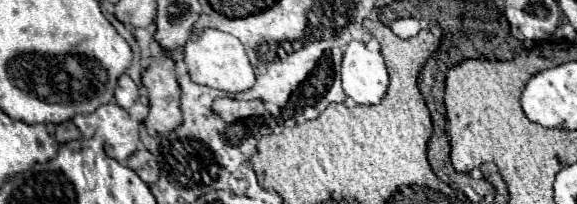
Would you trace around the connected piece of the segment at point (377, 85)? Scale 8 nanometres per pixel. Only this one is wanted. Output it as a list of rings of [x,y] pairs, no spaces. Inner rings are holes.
[[[352,41],[342,59],[342,89],[358,105],[376,105],[386,95],[388,71],[382,53],[372,53],[364,43]]]

